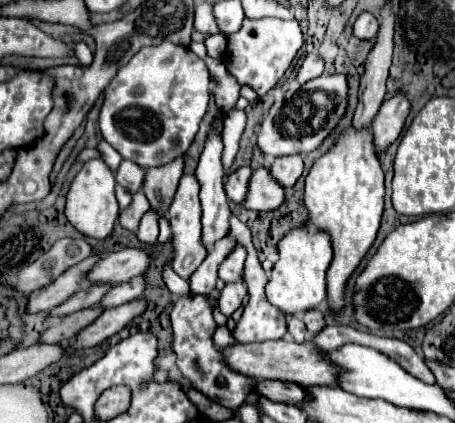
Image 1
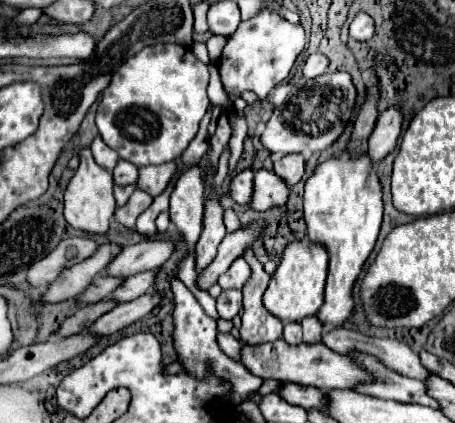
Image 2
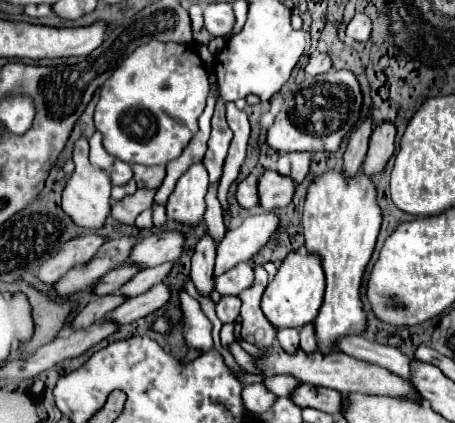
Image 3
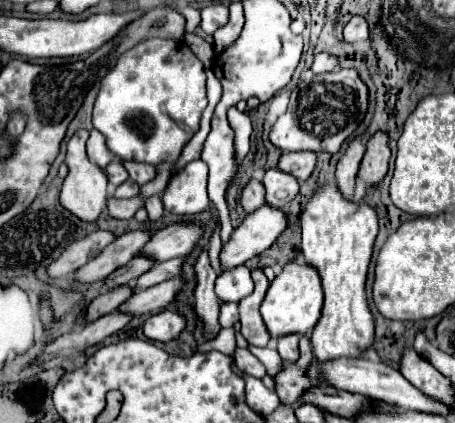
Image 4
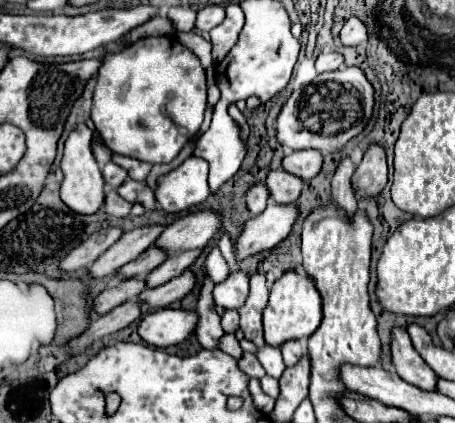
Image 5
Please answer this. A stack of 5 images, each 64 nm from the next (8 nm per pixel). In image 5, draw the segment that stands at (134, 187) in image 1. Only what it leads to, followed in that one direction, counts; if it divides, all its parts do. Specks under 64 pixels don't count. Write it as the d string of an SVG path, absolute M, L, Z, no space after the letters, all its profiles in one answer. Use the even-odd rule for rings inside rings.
M112 162L104 164L104 168L102 168L102 176L104 176L104 182L106 182L108 186L112 186L112 188L122 186L122 182L128 178L128 174L124 172L124 168L120 168L120 166L112 164Z

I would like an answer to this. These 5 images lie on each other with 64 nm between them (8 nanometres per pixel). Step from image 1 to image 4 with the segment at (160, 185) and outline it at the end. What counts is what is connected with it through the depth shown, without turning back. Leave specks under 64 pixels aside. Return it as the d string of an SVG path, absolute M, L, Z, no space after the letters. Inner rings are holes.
M120 160L124 164L124 168L128 170L130 178L138 184L146 184L148 180L152 180L154 176L154 166L152 164L146 164L146 162L134 162L134 160Z

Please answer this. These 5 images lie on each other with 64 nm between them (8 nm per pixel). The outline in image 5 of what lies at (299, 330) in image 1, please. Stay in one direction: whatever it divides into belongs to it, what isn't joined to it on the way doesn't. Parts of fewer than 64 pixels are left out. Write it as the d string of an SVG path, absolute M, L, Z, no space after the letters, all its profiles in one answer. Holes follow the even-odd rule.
M290 340L288 344L284 344L284 348L280 348L280 352L282 352L284 364L290 368L290 366L296 366L298 360L304 356L304 344L300 340Z

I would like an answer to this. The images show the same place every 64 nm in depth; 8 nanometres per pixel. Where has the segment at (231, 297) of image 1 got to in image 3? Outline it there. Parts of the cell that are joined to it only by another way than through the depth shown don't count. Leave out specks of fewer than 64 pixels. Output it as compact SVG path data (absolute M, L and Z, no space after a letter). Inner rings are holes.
M222 296L222 300L216 304L216 314L222 320L222 324L236 322L240 312L240 298L238 296Z

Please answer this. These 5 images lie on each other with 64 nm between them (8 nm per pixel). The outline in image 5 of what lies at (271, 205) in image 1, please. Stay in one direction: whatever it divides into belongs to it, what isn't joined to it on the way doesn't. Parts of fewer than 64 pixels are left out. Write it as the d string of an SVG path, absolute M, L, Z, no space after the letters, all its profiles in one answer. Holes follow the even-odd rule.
M272 170L266 178L266 186L278 204L292 204L298 200L304 182L290 172Z

